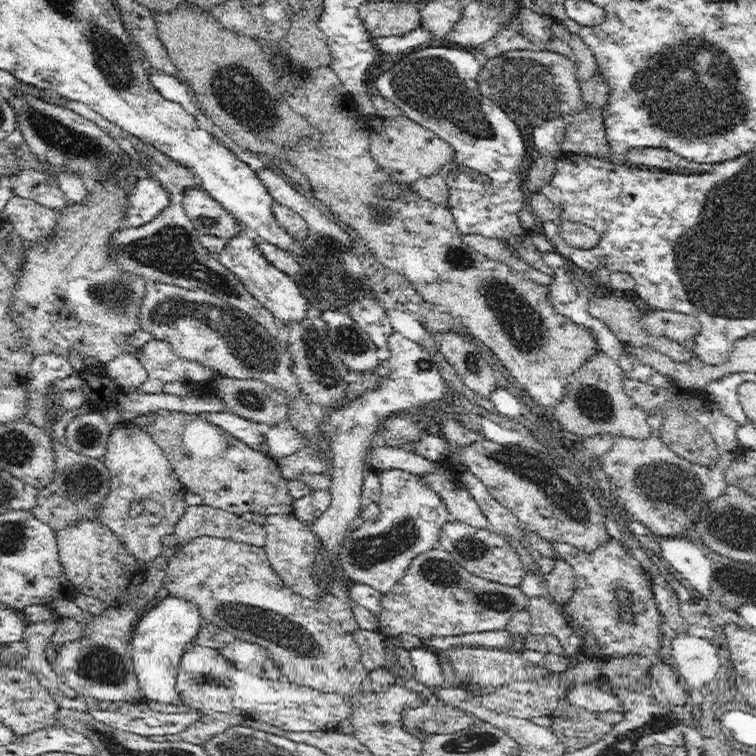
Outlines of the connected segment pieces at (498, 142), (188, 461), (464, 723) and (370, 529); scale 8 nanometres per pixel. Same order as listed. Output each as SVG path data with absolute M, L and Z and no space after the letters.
M436 46L436 48L424 48L424 50L412 50L407 55L402 57L402 60L398 62L398 64L394 64L388 72L382 73L382 76L375 81L375 86L379 90L379 94L381 94L384 98L391 100L398 108L400 108L401 112L406 115L408 118L415 120L418 124L421 124L424 128L430 129L431 132L434 132L439 138L442 138L446 143L448 143L454 149L454 158L453 162L456 162L458 166L463 168L464 166L468 166L475 171L478 171L482 174L486 174L488 178L490 178L490 183L477 183L472 180L472 178L468 175L463 174L462 172L449 173L445 178L447 182L447 187L449 189L449 199L447 203L447 210L452 218L454 218L454 222L456 223L456 228L458 229L458 233L463 238L466 236L475 236L482 235L486 238L496 238L496 239L511 239L513 241L520 239L522 236L525 236L528 232L522 227L520 223L520 218L518 214L520 214L520 210L522 210L523 206L527 206L527 195L528 192L524 191L522 188L522 182L524 181L522 160L525 159L525 142L523 141L523 136L517 126L517 124L504 112L498 105L492 103L489 98L486 98L482 93L480 93L480 89L478 89L478 74L482 70L482 66L478 63L478 60L474 57L474 54L470 53L466 50L460 50L460 48L448 48L448 46Z
M163 412L156 414L152 421L146 423L148 431L155 443L169 456L174 471L185 487L186 492L192 491L201 496L203 503L237 515L244 512L270 514L293 514L292 495L288 493L289 480L280 473L277 461L262 451L256 451L245 442L232 436L226 429L210 423L200 415L187 416L185 413Z
M433 690L417 694L417 701L403 710L403 729L423 741L432 734L449 734L477 723L475 717L439 700Z
M390 468L386 471L379 471L377 474L381 483L377 502L378 516L374 519L363 517L358 526L346 534L346 538L342 540L338 557L335 559L339 563L335 564L340 566L341 574L356 583L367 584L386 594L406 574L406 570L415 556L438 546L440 531L451 519L451 516L441 496L430 488L430 484L422 481L422 475L414 475L412 472L406 472L405 469L400 468Z

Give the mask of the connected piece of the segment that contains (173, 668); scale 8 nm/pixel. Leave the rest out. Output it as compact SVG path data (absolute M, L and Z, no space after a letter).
M162 595L142 612L132 630L131 661L143 701L180 704L176 688L177 670L186 644L193 643L204 621L198 605L182 597Z

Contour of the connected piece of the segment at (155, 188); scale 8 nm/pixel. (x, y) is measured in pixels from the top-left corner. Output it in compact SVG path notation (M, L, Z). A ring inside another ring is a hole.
M146 175L138 179L133 194L129 196L126 218L136 228L148 224L158 213L170 204L169 193L159 181Z

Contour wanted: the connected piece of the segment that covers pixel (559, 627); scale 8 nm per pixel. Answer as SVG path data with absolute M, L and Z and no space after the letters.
M531 597L528 600L527 611L531 614L532 626L526 635L553 634L564 647L562 656L576 656L582 640L575 634L565 616L550 601L544 597Z

